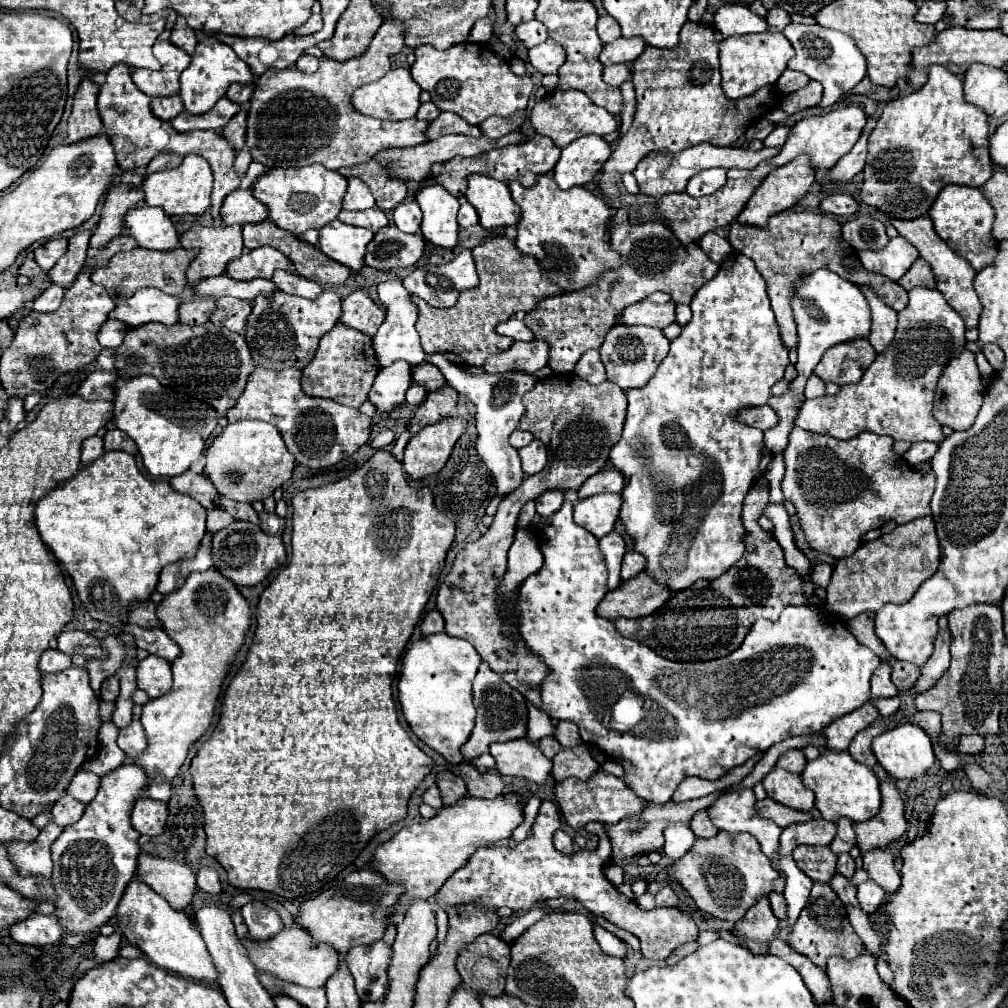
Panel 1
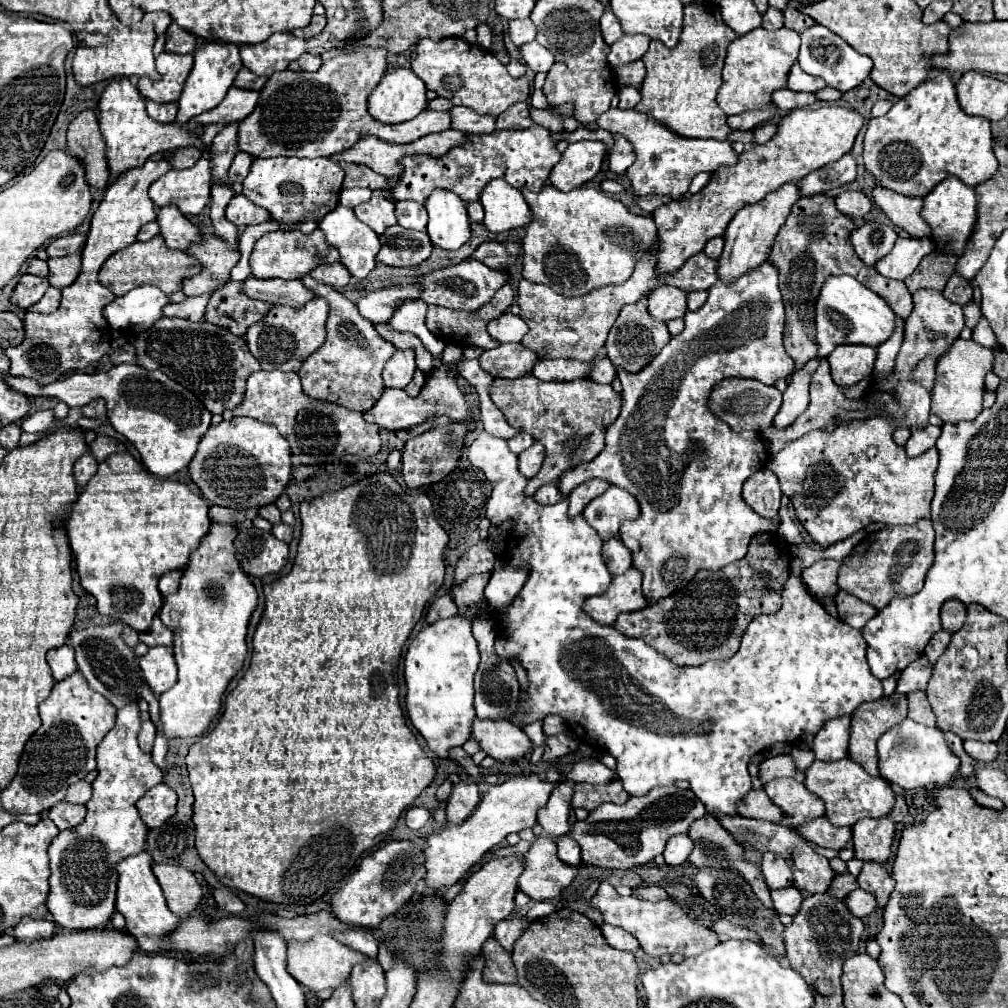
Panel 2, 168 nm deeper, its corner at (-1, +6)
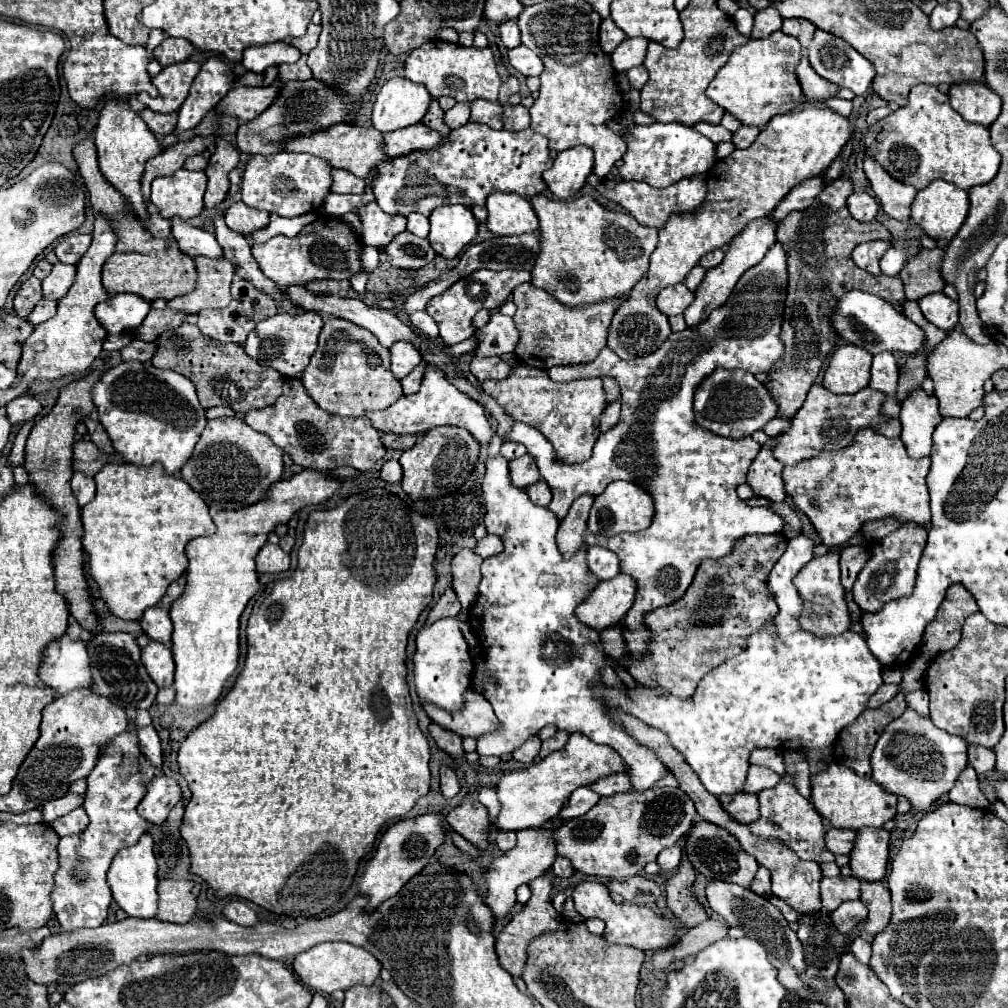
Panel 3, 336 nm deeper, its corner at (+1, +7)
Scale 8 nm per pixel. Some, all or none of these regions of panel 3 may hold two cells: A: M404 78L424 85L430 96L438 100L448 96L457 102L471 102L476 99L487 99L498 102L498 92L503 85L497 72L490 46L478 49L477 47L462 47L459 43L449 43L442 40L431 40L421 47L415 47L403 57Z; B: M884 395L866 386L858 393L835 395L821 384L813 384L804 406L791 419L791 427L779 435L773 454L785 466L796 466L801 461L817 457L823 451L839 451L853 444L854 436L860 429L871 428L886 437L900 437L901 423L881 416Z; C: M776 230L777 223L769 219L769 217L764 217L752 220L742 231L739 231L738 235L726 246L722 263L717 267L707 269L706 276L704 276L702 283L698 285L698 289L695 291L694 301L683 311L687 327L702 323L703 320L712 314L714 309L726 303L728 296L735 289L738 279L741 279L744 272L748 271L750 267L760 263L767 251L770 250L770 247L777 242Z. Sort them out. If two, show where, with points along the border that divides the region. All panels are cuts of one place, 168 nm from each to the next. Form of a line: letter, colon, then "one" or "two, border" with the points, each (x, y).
A: one
B: one
C: one

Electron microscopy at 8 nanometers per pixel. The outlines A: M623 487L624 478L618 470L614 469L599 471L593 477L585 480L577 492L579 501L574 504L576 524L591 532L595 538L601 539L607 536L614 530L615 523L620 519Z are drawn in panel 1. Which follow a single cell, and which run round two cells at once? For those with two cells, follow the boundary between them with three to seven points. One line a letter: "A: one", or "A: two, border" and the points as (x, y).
A: two, border (621, 493), (602, 492), (579, 500)

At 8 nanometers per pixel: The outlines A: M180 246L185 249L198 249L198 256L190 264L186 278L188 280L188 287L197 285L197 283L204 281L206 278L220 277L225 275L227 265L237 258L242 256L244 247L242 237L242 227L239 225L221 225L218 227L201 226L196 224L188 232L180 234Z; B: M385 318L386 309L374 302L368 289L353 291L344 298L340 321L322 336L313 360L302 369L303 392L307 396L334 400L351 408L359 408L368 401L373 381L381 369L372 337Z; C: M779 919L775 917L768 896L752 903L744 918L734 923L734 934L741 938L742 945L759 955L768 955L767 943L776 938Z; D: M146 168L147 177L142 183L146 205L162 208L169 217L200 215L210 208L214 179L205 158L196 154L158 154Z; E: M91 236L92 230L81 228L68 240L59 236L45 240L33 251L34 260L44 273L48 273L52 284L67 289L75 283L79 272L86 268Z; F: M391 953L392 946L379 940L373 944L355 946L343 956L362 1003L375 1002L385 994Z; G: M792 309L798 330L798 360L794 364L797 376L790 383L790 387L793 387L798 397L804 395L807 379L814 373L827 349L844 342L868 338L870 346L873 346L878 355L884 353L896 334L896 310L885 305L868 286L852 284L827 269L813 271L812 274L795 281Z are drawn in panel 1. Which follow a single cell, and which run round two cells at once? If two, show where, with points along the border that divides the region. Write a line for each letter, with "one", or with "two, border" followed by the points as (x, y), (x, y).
A: one
B: two, border (339, 321), (355, 328), (371, 337)
C: one
D: two, border (184, 156), (180, 164), (175, 168), (160, 169), (147, 175)
E: two, border (68, 240), (66, 251), (48, 272)
F: one
G: two, border (861, 287), (860, 289), (867, 299), (871, 311), (871, 329), (868, 337)

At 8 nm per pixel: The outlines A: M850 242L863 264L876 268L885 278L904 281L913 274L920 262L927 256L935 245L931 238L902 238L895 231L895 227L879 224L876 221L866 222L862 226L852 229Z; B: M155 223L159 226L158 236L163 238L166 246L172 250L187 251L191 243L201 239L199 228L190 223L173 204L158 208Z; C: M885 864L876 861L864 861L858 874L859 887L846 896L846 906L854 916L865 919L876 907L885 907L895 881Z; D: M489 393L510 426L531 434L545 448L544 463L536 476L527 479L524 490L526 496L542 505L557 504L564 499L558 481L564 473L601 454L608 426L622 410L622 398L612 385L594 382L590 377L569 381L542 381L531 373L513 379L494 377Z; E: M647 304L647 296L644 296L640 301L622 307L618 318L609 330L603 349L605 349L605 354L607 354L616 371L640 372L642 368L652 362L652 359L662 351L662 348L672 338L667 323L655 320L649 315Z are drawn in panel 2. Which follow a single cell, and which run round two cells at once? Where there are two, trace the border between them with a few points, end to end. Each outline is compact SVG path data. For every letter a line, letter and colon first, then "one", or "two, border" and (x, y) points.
A: two, border (899, 237), (893, 243), (893, 246), (872, 266)
B: one
C: two, border (859, 887), (866, 889), (873, 895), (877, 906)
D: two, border (556, 483), (545, 483), (533, 496)
E: one

